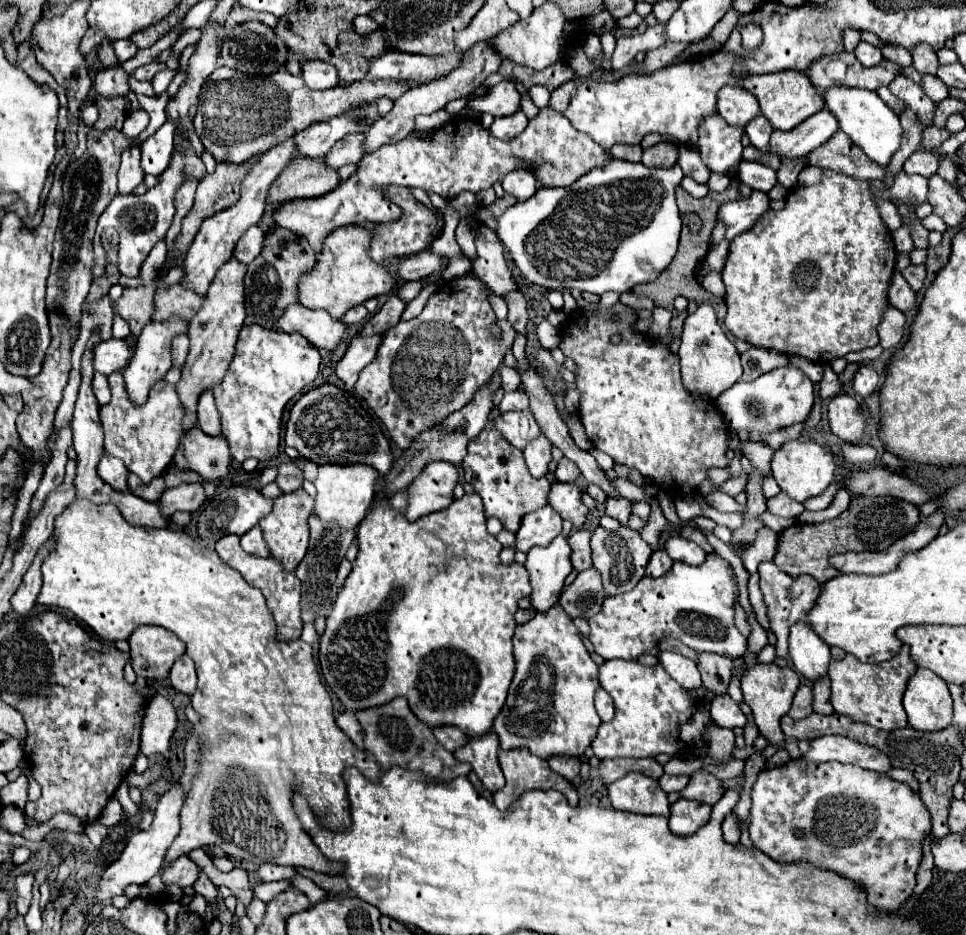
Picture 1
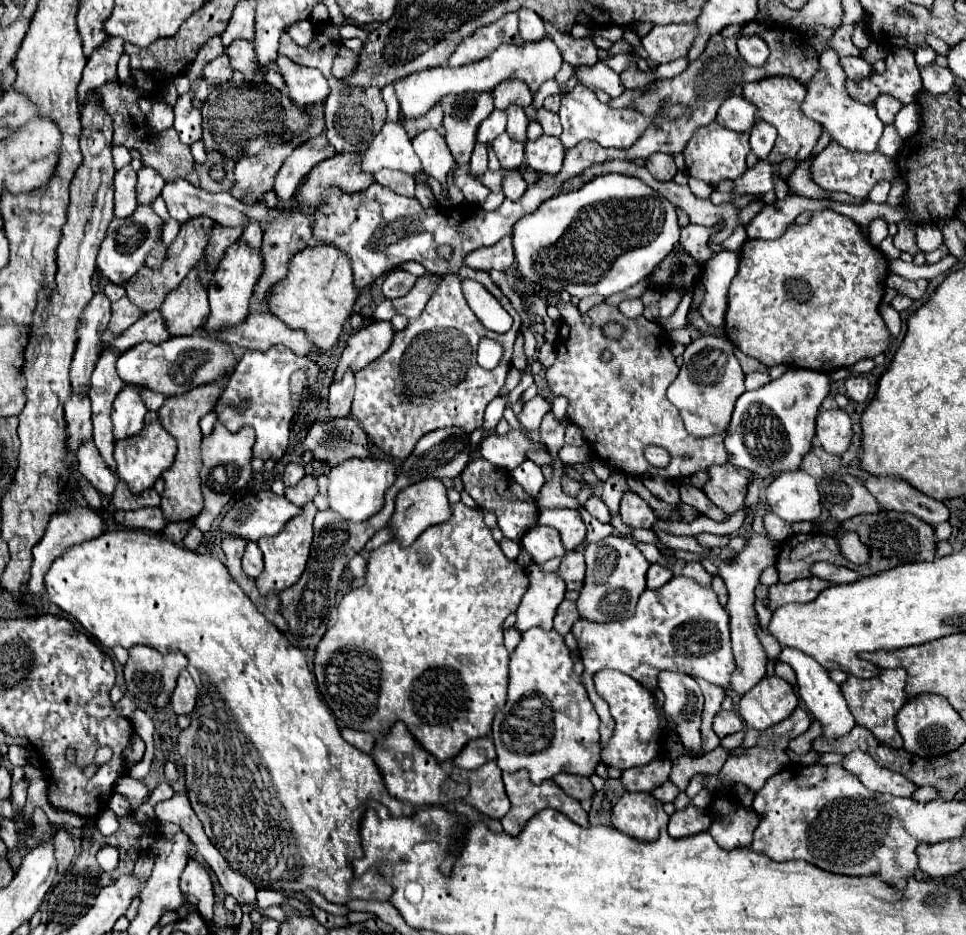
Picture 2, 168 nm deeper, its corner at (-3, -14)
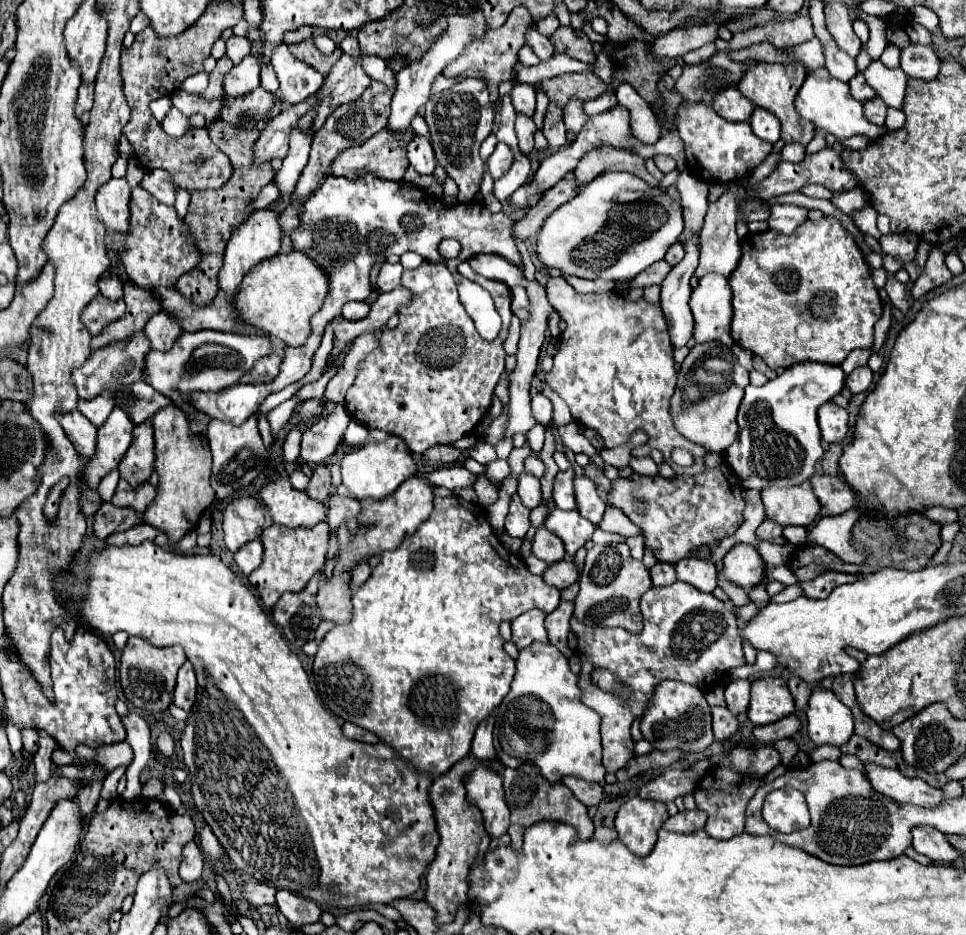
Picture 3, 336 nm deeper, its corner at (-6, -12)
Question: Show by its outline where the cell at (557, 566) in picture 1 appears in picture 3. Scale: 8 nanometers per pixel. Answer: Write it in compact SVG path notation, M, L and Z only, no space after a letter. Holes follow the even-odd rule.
M528 610L522 616L512 620L512 642L518 648L524 648L528 644L532 644L532 640L540 640L540 642L548 642L548 632L544 628L544 618L546 612L544 610Z

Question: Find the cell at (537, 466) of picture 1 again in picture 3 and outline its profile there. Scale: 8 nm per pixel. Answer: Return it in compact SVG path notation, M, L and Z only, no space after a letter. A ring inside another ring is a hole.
M522 472L518 476L518 496L524 500L524 504L528 508L536 508L542 502L542 490L540 490L540 480L530 474L530 472Z

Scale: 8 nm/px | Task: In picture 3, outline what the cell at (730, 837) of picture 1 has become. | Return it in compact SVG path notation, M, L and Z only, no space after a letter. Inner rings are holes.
M718 766L710 768L706 772L706 776L694 788L696 806L708 814L708 822L706 822L704 830L716 840L728 840L736 834L742 834L744 818L746 818L746 804L750 802L754 792L760 788L760 784L762 784L760 778L742 776L730 768L718 768Z

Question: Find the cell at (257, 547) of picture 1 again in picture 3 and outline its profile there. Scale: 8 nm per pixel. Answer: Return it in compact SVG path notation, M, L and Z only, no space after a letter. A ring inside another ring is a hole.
M252 540L248 544L244 544L236 554L234 560L238 564L238 568L248 576L250 572L254 572L260 564L262 564L262 544L260 540Z

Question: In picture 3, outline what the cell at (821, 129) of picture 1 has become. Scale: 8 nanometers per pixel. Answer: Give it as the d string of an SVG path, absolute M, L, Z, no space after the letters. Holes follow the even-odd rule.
M730 184L730 190L726 190L716 202L710 202L708 214L704 218L702 234L700 234L700 266L696 268L696 278L702 278L708 272L720 272L724 276L730 276L734 268L740 262L740 240L736 236L736 210L738 210L738 186Z

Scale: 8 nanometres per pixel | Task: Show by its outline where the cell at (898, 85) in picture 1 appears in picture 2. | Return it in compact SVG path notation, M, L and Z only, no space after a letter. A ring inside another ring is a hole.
M881 96L881 98L877 98L877 100L873 102L873 106L875 106L877 116L881 118L881 122L883 122L883 124L891 124L903 104L901 104L897 98L893 98L893 96Z

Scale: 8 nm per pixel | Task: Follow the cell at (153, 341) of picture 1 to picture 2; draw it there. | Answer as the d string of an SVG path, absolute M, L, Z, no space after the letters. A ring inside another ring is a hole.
M127 386L119 392L113 404L111 420L113 420L113 440L125 440L131 436L137 436L143 428L143 418L147 414L147 408L141 402L139 388Z

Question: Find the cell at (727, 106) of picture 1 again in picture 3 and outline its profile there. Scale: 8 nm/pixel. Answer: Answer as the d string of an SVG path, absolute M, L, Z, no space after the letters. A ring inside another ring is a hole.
M726 88L720 92L720 96L712 102L712 108L730 122L746 122L754 112L754 104L748 102L748 98L744 98L736 88Z

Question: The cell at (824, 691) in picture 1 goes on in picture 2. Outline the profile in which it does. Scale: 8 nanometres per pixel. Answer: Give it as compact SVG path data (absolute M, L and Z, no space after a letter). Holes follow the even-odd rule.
M813 720L813 724L809 726L809 730L807 730L805 734L801 734L799 738L793 738L793 740L789 742L789 750L797 752L797 754L805 754L805 752L809 752L813 740L815 740L819 734L821 734L821 724L819 724L817 720Z

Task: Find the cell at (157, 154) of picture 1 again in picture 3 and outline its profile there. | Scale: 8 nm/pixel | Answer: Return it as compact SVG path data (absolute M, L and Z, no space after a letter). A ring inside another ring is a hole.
M142 186L132 188L130 200L130 236L126 244L126 252L122 256L122 264L132 282L142 288L154 286L172 286L184 272L192 270L198 262L198 252L194 240L182 220L178 220L176 210L158 202L150 192Z

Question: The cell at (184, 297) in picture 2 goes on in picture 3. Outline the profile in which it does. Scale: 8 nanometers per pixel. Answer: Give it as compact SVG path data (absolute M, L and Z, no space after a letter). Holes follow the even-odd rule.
M158 312L156 316L152 316L148 320L144 332L148 334L148 338L152 342L152 348L168 350L168 348L172 348L176 338L182 334L182 326L174 320L174 316L170 312Z

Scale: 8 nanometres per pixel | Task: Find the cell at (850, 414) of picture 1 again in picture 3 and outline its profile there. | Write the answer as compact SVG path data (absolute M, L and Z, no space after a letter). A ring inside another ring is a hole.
M826 402L818 408L818 424L826 442L842 442L848 434L848 412L834 402Z

